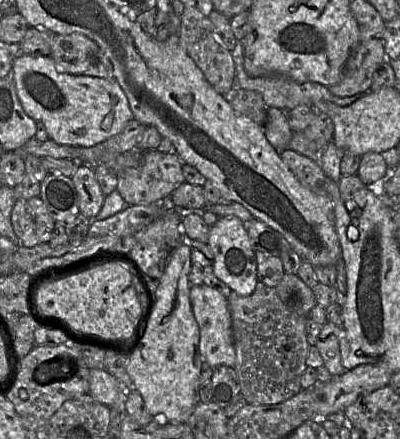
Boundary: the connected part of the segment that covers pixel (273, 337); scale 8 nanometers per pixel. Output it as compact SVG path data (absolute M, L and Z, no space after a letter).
M260 281L251 295L242 297L231 290L227 300L235 347L235 378L247 404L279 404L299 393L309 350L307 317L289 309L274 287Z

